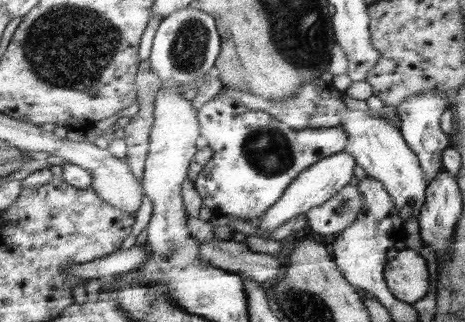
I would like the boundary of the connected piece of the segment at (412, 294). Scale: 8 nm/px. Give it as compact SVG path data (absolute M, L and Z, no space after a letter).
M403 247L386 265L386 284L405 303L423 299L429 291L427 261L419 251Z

